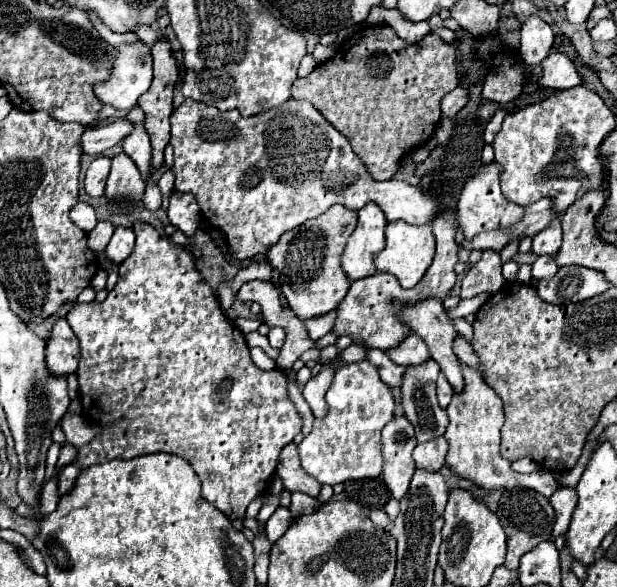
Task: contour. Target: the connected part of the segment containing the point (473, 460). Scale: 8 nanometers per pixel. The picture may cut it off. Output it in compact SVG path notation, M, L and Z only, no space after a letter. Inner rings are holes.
M461 366L465 376L465 390L463 394L453 394L451 404L447 406L449 414L449 428L445 432L445 438L449 442L449 454L447 454L447 466L449 470L465 480L471 480L473 484L485 488L485 490L497 490L497 488L513 488L513 486L525 486L531 488L543 496L551 496L557 490L557 480L553 472L531 472L531 474L517 474L511 470L511 462L507 462L501 456L501 426L503 426L503 400L495 394L495 390L479 376L477 370L469 366Z

